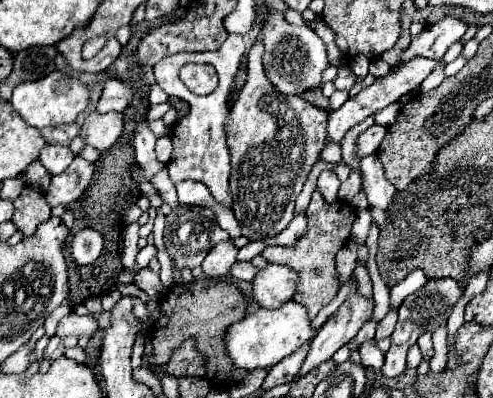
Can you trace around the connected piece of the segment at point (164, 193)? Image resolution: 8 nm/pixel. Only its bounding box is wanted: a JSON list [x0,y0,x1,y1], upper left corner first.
[151,168,179,210]

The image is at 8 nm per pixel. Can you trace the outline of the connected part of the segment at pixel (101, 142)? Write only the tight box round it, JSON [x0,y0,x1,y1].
[79,112,123,152]

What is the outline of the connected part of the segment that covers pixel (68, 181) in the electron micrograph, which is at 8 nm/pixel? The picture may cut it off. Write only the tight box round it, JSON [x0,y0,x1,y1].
[45,156,95,206]

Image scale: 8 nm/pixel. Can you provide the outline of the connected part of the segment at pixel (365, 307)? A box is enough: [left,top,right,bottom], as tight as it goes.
[297,292,373,378]

